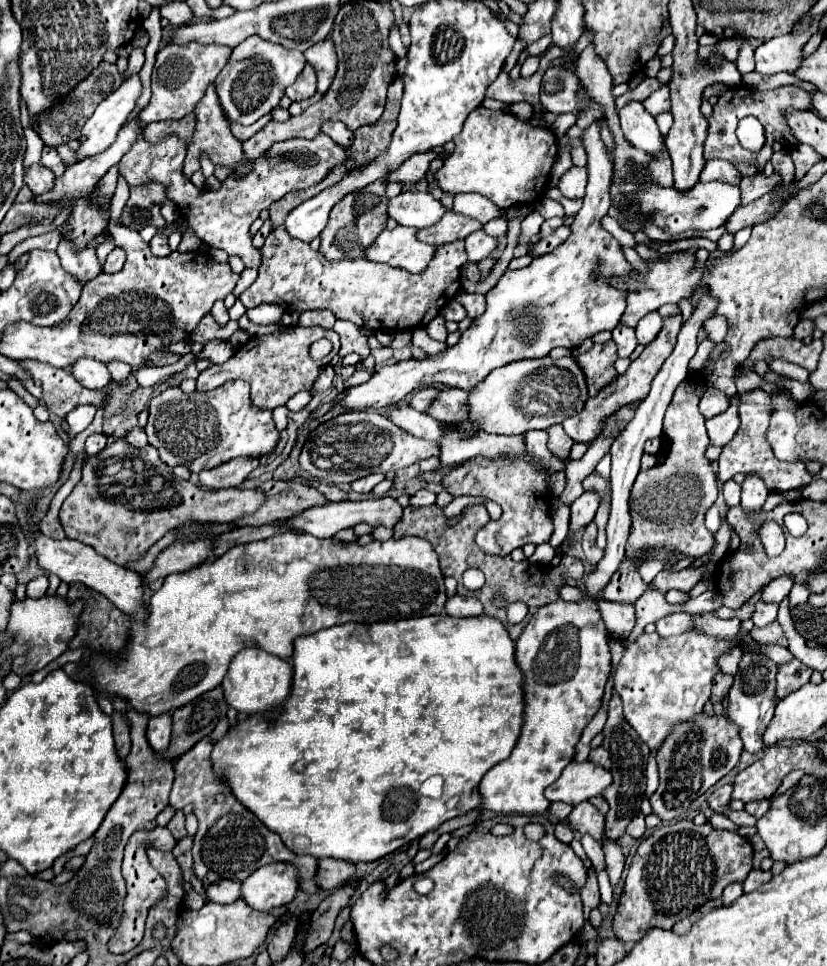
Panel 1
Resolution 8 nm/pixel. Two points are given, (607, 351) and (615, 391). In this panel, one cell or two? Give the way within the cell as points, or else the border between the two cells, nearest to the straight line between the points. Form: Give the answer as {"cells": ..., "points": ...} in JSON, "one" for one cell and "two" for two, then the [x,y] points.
{"cells":"two","points":[[589,397],[597,396],[597,393],[603,387],[606,387],[606,384],[613,382],[618,374]]}

